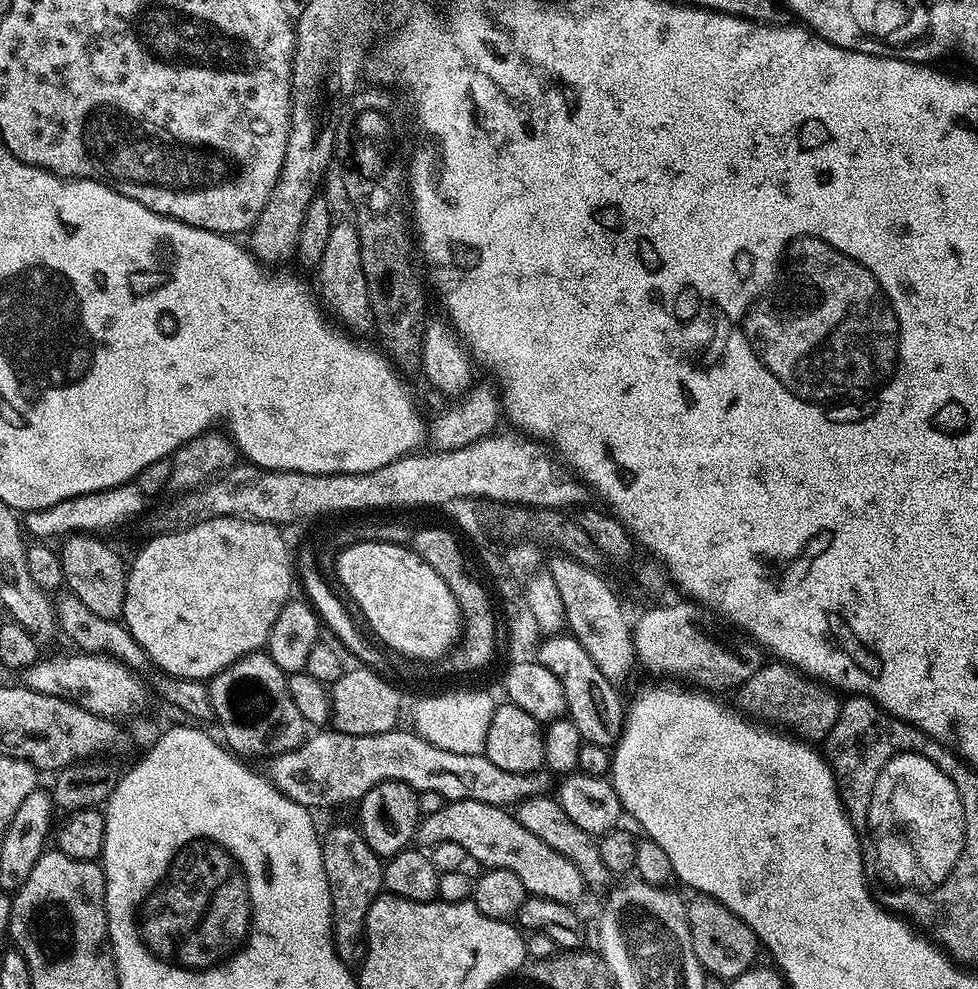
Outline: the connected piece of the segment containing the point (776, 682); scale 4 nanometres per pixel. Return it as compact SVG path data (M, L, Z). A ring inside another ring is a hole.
M761 663L748 681L740 685L735 693L735 696L737 695L737 706L735 705L735 707L745 717L757 718L756 716L761 716L762 719L769 720L769 722L764 721L769 725L790 730L793 737L805 742L825 740L830 734L830 730L834 730L834 722L838 722L841 697L828 685L821 684L819 680L814 680L802 672L797 672L789 664L771 663L764 665ZM776 724L781 724L781 726Z

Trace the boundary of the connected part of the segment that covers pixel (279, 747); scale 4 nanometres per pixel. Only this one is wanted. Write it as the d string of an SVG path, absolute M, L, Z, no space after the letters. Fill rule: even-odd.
M267 651L251 652L248 656L235 660L230 666L226 666L211 680L207 681L207 685L215 723L220 723L220 728L224 731L225 741L223 740L223 743L233 753L249 758L248 756L256 756L259 752L269 751L268 753L271 753L273 750L289 752L297 748L299 744L304 743L306 725L302 714L298 714L298 706L294 706L294 698L290 698L288 677L278 666L274 666L274 662L268 657Z

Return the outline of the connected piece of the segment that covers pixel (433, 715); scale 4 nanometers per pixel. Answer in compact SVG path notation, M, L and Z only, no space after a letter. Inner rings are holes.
M448 692L445 696L428 696L416 704L412 712L414 730L426 742L438 746L438 750L450 750L450 754L481 755L486 746L486 730L490 730L490 718L498 703L488 692Z

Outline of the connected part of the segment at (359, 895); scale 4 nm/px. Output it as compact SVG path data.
M340 824L328 833L325 831L320 849L332 899L332 941L336 944L336 953L342 963L356 970L364 963L366 914L384 888L384 864L368 845L359 827L353 825L351 828L348 824Z

